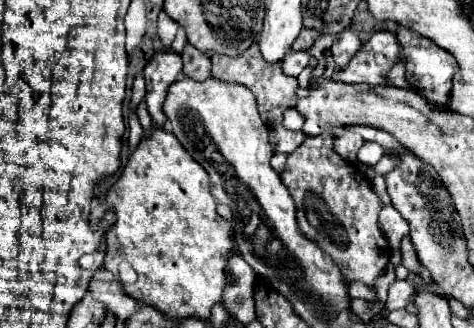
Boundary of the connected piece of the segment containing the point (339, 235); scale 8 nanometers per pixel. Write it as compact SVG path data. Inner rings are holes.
M332 135L308 137L288 155L280 179L296 201L300 231L304 231L308 239L318 243L338 263L348 281L364 281L372 285L386 269L392 255L392 249L378 227L378 213L384 205L370 189L364 173L334 153L332 141Z

